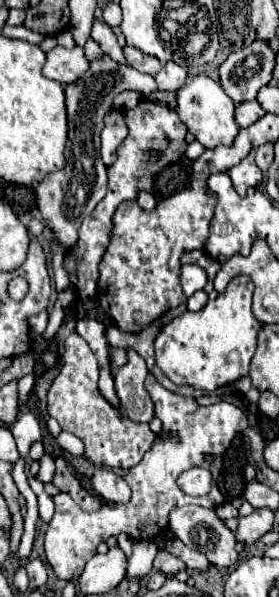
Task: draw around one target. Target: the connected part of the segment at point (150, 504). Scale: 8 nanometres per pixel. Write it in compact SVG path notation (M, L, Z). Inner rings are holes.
M148 374L148 378L146 378L146 390L150 392L150 396L154 400L156 416L164 424L162 432L176 432L178 440L170 440L170 438L156 440L156 444L144 454L140 464L136 464L134 468L130 468L126 472L124 480L132 488L132 498L126 504L104 504L100 510L86 514L64 492L58 492L52 498L56 504L56 514L46 528L44 550L46 550L48 564L52 566L54 574L60 580L78 578L82 574L88 558L92 558L96 554L98 544L106 542L110 536L126 534L132 540L152 540L168 530L168 514L172 508L184 506L184 504L200 504L204 508L216 508L224 502L224 496L220 494L218 484L212 484L212 490L208 496L194 498L194 496L184 494L180 490L180 486L176 484L176 480L188 468L202 466L202 468L210 470L214 480L218 482L224 452L230 448L234 436L248 426L244 412L230 402L198 406L194 398L178 396L178 394L166 390L164 386L160 386L160 382L156 382L156 378L152 374ZM204 454L212 454L214 462L206 462Z

